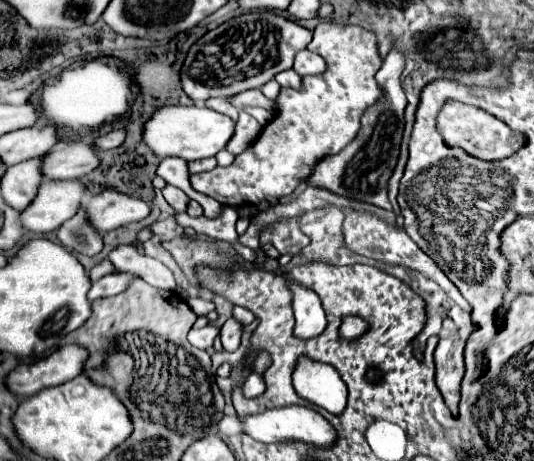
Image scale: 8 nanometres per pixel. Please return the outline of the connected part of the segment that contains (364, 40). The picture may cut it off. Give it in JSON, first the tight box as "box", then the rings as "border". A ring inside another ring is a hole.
{"box":[190,21,382,207],"border":[[[322,21],[314,29],[308,51],[318,53],[326,61],[326,71],[302,77],[300,89],[282,89],[276,99],[278,115],[264,127],[258,141],[238,155],[230,167],[216,167],[192,175],[190,183],[194,191],[210,195],[228,207],[256,205],[262,201],[274,207],[282,197],[292,195],[324,157],[340,153],[358,135],[362,113],[382,97],[374,79],[382,67],[376,35],[358,25]]]}

